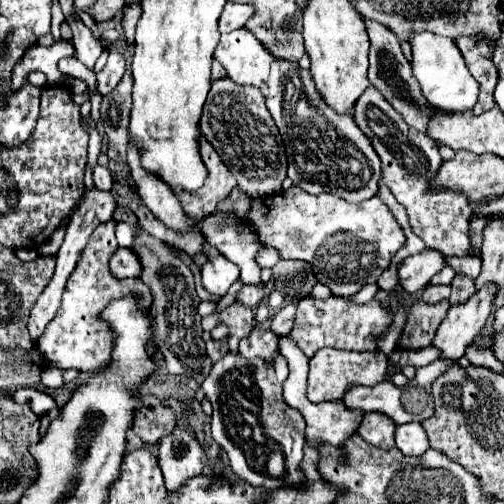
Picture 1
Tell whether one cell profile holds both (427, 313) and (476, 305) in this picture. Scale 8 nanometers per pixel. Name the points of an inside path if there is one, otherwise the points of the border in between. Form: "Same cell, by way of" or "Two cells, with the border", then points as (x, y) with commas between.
Two cells, with the border (432, 345), (437, 328), (445, 319), (445, 316), (447, 316), (447, 312), (452, 305)

